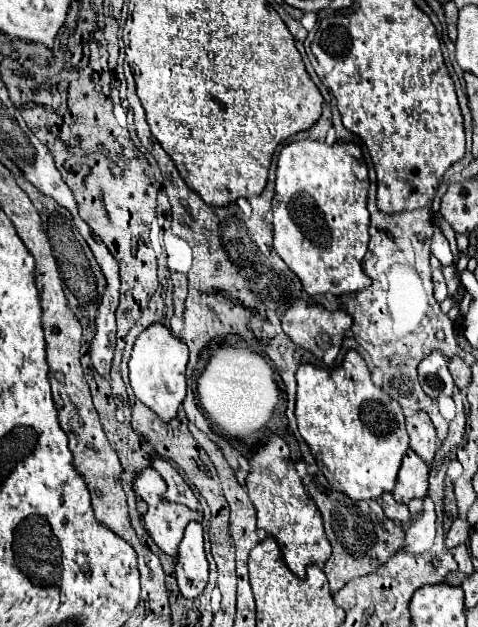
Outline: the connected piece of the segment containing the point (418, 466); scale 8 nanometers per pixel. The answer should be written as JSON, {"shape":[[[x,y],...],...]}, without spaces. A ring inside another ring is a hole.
{"shape":[[[408,449],[398,471],[396,487],[392,491],[394,499],[406,505],[410,503],[410,499],[424,499],[428,491],[428,471],[428,465],[422,463],[422,459],[418,459],[418,455]]]}

